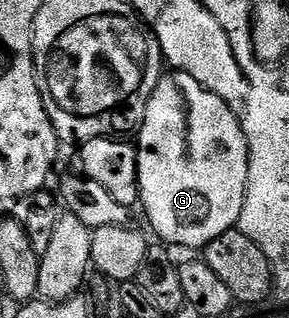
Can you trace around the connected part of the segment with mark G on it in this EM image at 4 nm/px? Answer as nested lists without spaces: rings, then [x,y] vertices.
[[[165,72],[150,95],[139,137],[136,151],[139,204],[144,205],[144,213],[161,242],[200,251],[218,239],[218,235],[237,228],[248,186],[248,144],[234,111],[230,111],[226,102],[190,75]]]

